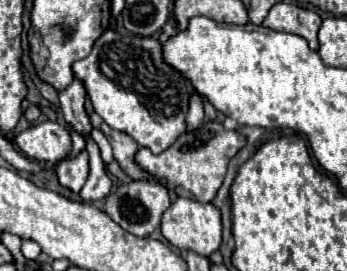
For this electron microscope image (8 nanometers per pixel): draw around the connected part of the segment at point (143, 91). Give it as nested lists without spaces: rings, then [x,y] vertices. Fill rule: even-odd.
[[[107,29],[91,49],[89,57],[79,59],[75,63],[73,75],[79,79],[87,91],[87,97],[93,105],[93,111],[117,131],[127,133],[133,137],[141,147],[149,147],[153,153],[161,153],[175,143],[179,135],[185,133],[185,113],[189,107],[189,93],[187,93],[187,79],[169,67],[161,57],[161,43],[155,37],[139,39],[137,35],[119,35],[113,29]]]

